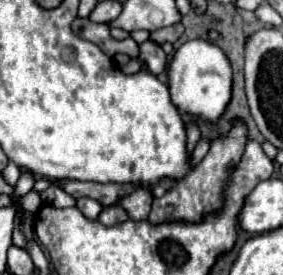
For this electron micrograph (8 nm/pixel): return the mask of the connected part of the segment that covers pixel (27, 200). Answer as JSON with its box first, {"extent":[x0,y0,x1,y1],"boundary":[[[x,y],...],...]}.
{"extent":[17,190,41,214],"boundary":[[[31,190],[31,192],[27,192],[25,196],[17,198],[17,202],[19,202],[19,206],[23,206],[27,212],[35,214],[37,208],[39,208],[39,204],[41,204],[41,198],[39,198],[39,194],[37,194],[35,190]]]}

